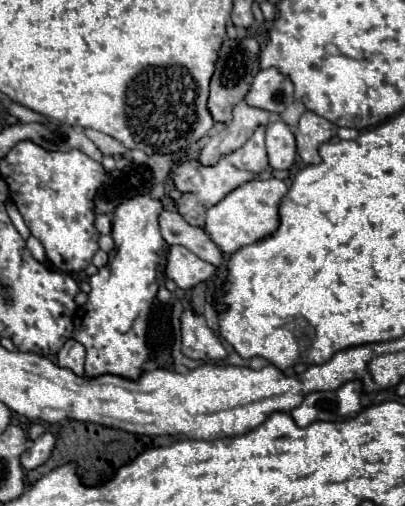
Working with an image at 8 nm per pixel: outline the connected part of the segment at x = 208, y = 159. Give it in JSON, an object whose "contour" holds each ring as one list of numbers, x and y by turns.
{"contour":[[245,102,237,104,237,108,233,108,233,120,225,126,223,132,217,132,211,136,209,144,199,152,197,162,203,166,217,164,221,156,227,156,229,152,235,152,237,148,241,148,241,144,249,140,249,136,255,132,259,124,269,122,269,116,271,112,267,110,247,106]]}

